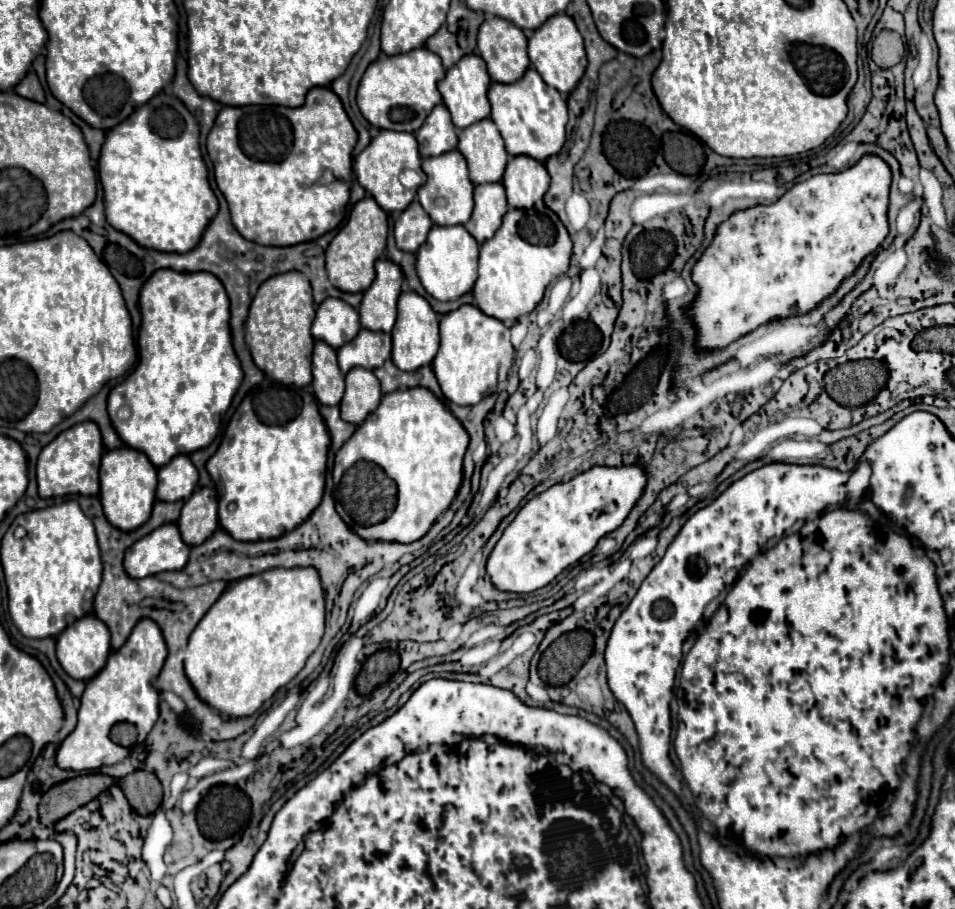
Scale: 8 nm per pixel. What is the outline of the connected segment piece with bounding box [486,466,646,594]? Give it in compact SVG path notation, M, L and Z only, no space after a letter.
M594 466L588 472L578 474L570 482L554 484L552 488L544 490L540 496L534 496L512 520L512 524L504 530L502 538L490 552L490 558L486 562L486 572L494 584L494 588L502 592L534 592L546 584L550 584L566 566L580 560L584 554L588 554L602 536L616 530L624 518L630 514L632 506L640 498L642 490L646 486L646 474L640 466L630 468L602 468Z

